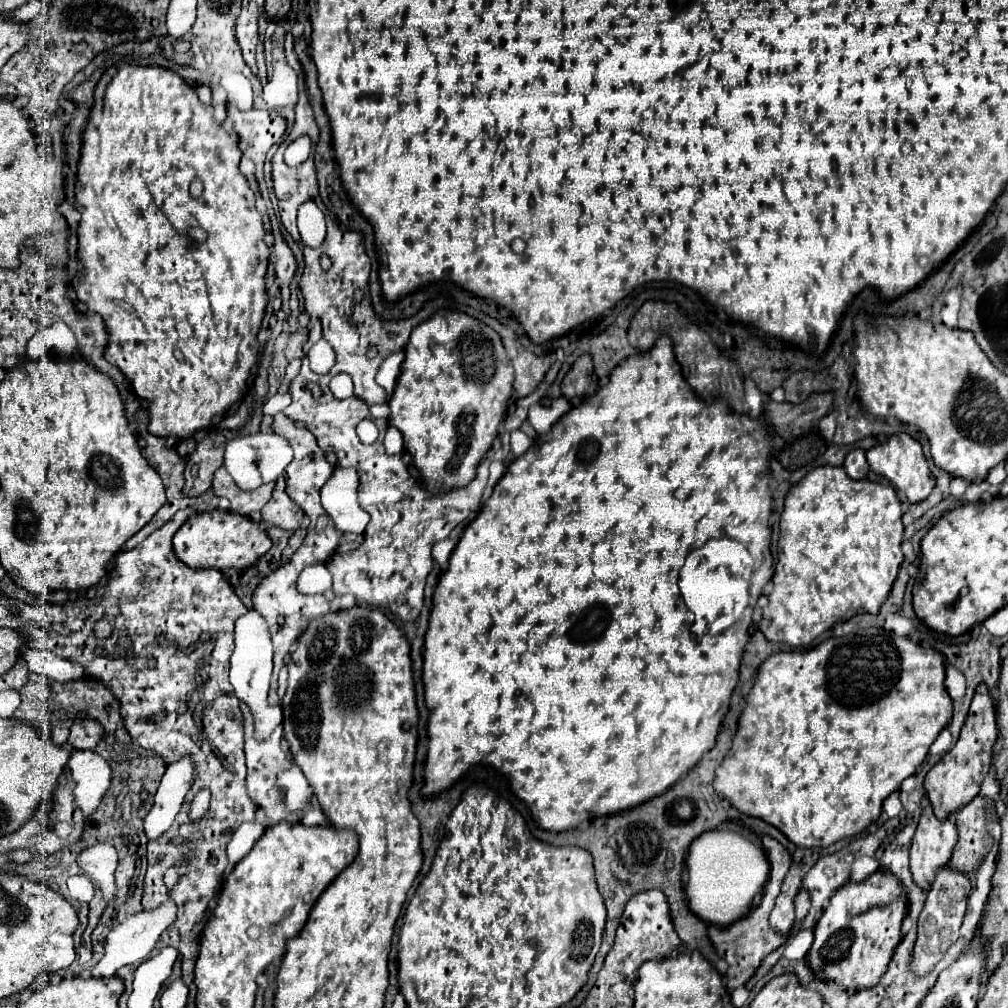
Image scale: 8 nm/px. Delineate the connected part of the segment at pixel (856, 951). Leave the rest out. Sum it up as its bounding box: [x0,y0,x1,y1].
[807,871,907,987]

